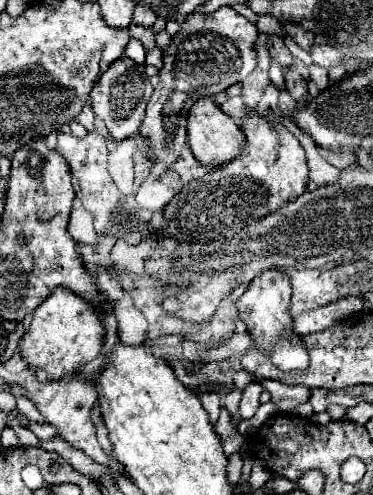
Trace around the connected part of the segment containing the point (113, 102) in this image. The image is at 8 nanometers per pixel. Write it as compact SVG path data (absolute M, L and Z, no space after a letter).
M118 58L104 72L102 82L106 82L106 84L100 86L100 90L96 88L90 92L90 104L94 108L94 114L104 120L104 124L114 140L124 140L124 138L136 134L140 128L140 122L144 120L146 104L152 96L152 86L144 74L144 66L136 64L130 58Z

